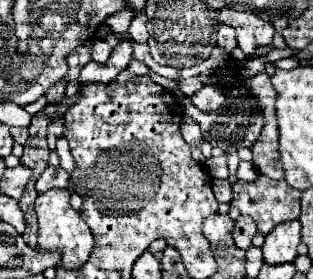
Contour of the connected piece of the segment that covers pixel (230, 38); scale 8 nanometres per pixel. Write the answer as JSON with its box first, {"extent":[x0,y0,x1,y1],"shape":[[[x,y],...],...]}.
{"extent":[217,25,235,53],"shape":[[[219,25],[217,29],[217,47],[223,49],[223,53],[233,53],[235,51],[235,31],[227,25]]]}

